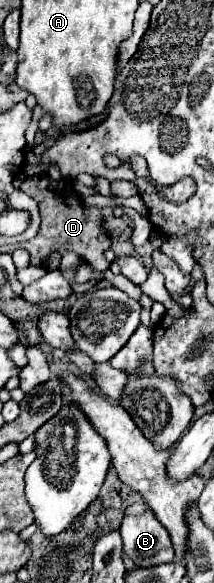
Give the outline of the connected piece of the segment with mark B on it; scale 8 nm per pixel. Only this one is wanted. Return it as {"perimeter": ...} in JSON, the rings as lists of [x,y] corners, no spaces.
{"perimeter":[[[151,510],[143,516],[127,516],[121,524],[121,538],[125,554],[135,566],[157,566],[173,562],[173,546],[167,530]]]}

